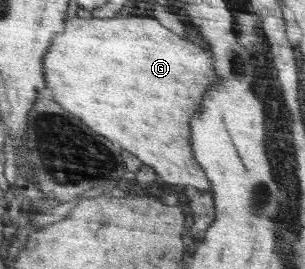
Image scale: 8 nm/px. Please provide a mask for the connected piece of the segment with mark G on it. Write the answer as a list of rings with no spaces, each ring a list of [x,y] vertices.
[[[130,16],[122,17],[110,17],[107,19],[100,19],[96,17],[82,18],[73,17],[69,18],[65,24],[66,30],[56,36],[52,41],[50,47],[48,47],[47,54],[43,56],[43,70],[44,76],[48,76],[47,90],[48,96],[52,100],[56,100],[66,112],[70,112],[72,116],[78,116],[86,126],[90,126],[94,132],[106,136],[108,140],[114,140],[118,142],[124,150],[128,150],[130,154],[134,154],[136,158],[140,158],[143,164],[152,167],[159,180],[164,180],[168,184],[182,184],[182,186],[194,186],[198,190],[208,190],[210,188],[210,182],[206,178],[206,174],[202,172],[202,168],[196,164],[194,156],[192,156],[192,148],[188,146],[190,142],[190,128],[188,128],[188,122],[190,122],[190,116],[198,110],[200,102],[202,102],[202,94],[204,90],[216,82],[214,78],[214,72],[212,72],[212,58],[208,52],[204,52],[202,48],[198,48],[196,44],[176,36],[172,30],[160,26],[160,22],[155,17],[140,17],[140,16]]]

